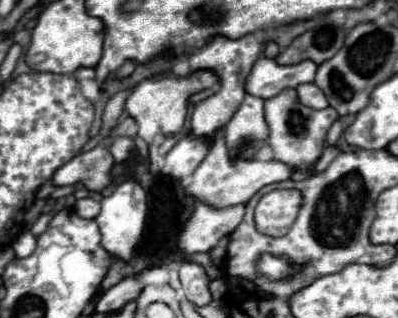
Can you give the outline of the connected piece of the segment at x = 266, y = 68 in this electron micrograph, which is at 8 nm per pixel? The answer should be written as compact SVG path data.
M260 57L246 79L246 93L254 93L254 97L262 99L276 97L282 89L294 89L302 83L314 81L316 69L318 65L312 61L302 61L298 65L278 65L274 59Z

